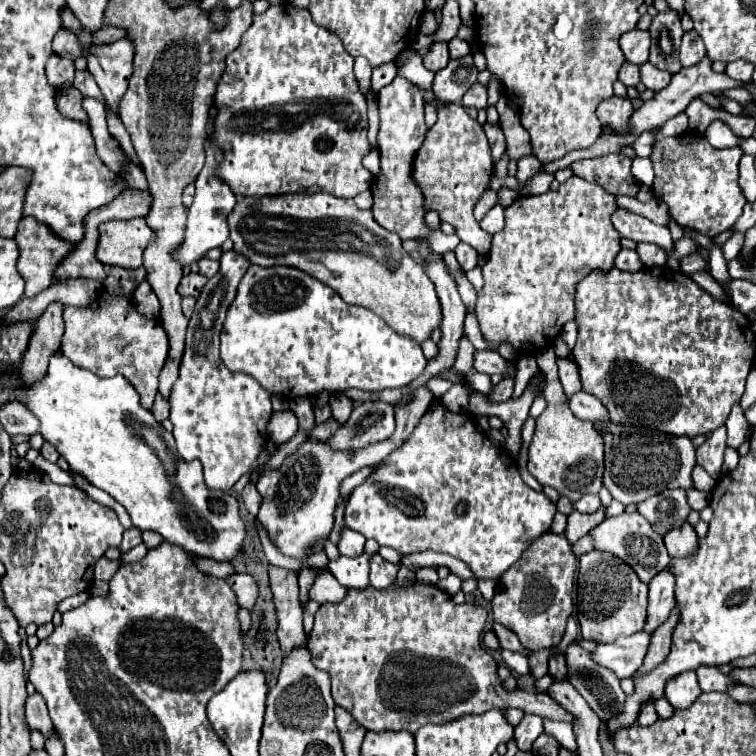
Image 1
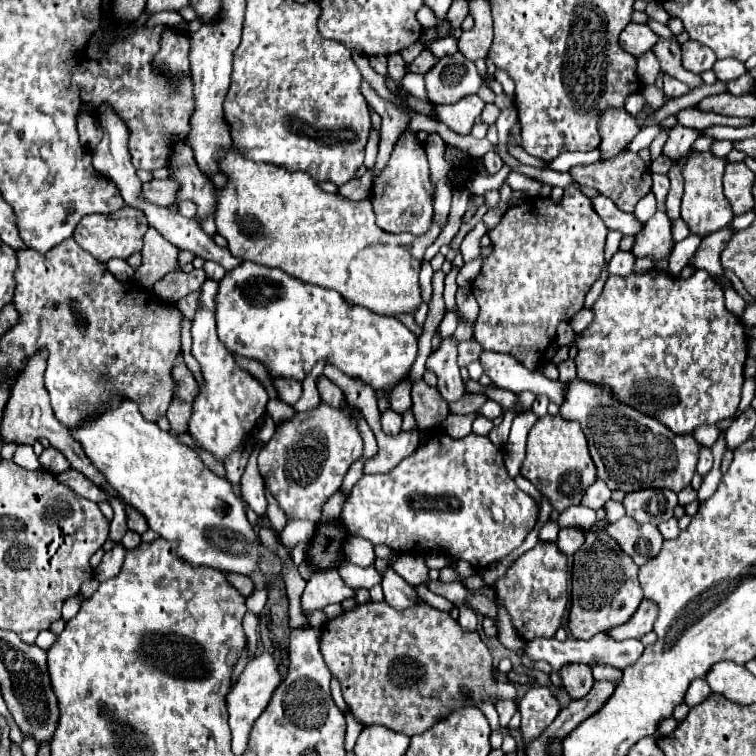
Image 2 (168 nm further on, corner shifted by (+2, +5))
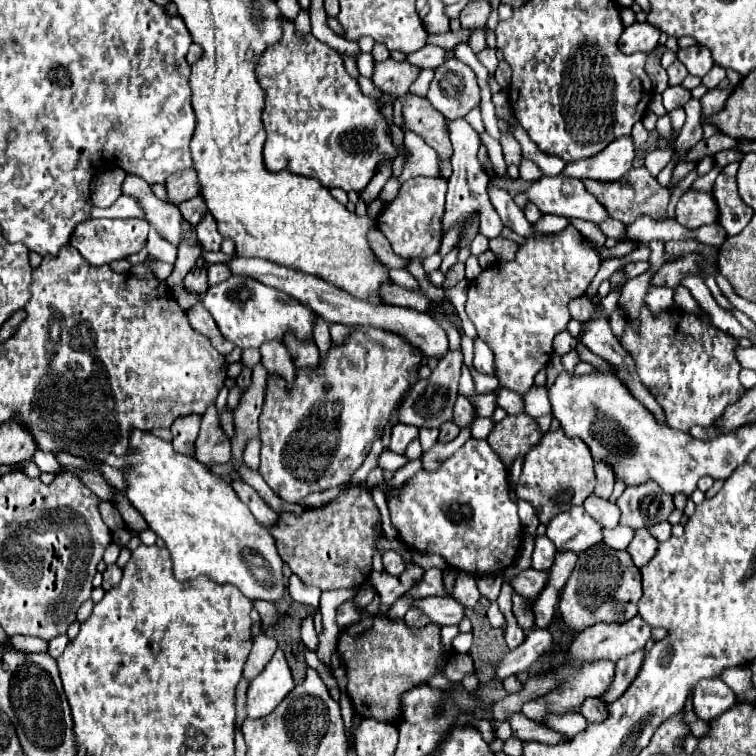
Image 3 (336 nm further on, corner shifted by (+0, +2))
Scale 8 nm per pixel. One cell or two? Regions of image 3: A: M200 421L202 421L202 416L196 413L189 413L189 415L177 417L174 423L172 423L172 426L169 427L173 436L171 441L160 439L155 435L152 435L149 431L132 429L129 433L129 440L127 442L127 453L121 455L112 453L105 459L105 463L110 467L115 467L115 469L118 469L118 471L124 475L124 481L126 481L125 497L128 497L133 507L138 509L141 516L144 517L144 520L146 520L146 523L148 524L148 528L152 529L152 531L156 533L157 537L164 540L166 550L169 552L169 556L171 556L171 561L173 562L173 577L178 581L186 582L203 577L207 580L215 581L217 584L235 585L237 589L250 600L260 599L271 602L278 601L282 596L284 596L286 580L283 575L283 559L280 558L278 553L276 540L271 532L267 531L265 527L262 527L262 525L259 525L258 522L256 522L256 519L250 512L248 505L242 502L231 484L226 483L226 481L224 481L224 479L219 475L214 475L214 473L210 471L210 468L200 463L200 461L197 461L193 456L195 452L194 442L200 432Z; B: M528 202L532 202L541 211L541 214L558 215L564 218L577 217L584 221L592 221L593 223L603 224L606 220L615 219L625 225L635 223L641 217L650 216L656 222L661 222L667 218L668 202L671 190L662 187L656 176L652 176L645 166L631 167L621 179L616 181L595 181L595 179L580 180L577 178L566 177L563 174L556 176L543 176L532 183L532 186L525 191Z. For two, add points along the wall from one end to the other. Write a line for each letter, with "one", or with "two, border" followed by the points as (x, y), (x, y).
A: two, border (171, 441), (172, 447), (177, 452), (192, 456)
B: two, border (583, 180), (584, 187), (599, 201), (611, 218)

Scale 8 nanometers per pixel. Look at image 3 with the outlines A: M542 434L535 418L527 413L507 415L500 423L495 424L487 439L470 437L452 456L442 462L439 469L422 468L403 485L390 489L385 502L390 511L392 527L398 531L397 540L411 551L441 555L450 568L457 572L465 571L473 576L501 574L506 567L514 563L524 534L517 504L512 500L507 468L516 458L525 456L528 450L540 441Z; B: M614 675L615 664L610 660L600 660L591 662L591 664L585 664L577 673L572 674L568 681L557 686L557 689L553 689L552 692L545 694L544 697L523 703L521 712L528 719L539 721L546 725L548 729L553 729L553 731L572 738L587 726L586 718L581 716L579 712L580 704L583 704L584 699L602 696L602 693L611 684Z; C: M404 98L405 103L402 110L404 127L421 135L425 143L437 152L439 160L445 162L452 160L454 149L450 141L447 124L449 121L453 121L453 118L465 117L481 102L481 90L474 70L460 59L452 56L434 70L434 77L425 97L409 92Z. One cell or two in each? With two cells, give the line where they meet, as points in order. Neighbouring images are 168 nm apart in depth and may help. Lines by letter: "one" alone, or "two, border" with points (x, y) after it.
A: two, border (487, 439), (487, 442), (506, 468)
B: two, border (578, 712), (548, 712), (543, 718), (543, 722)
C: two, border (424, 98), (443, 114), (447, 122)

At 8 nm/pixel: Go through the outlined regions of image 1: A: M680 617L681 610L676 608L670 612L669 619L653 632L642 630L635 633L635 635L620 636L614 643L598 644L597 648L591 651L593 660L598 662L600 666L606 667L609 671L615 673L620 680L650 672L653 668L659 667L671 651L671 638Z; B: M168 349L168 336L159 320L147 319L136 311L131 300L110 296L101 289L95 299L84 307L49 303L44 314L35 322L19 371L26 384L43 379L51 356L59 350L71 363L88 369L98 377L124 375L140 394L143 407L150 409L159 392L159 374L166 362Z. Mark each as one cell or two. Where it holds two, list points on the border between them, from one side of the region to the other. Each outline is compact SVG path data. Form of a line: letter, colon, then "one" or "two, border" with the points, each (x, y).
A: two, border (653, 632), (643, 661), (636, 669), (635, 675)
B: two, border (65, 306), (62, 314), (64, 331), (59, 349)

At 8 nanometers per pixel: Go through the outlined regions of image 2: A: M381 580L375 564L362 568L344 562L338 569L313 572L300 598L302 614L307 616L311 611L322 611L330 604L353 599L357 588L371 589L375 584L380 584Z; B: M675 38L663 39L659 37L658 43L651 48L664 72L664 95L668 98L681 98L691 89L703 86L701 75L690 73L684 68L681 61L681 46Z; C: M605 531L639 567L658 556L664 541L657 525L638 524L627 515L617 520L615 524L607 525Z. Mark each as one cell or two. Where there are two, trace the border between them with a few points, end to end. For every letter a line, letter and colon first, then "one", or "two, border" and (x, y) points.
A: two, border (338, 569), (339, 577), (355, 589)
B: two, border (664, 73), (676, 77), (691, 88)
C: one

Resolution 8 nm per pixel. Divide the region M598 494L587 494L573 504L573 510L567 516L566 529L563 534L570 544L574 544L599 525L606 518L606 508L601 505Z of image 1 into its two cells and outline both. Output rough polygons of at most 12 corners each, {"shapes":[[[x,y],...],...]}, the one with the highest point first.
{"shapes":[[[598,494],[584,495],[573,508],[583,514],[601,507]],[[573,508],[563,532],[574,544],[606,518],[606,508],[583,514]]]}

